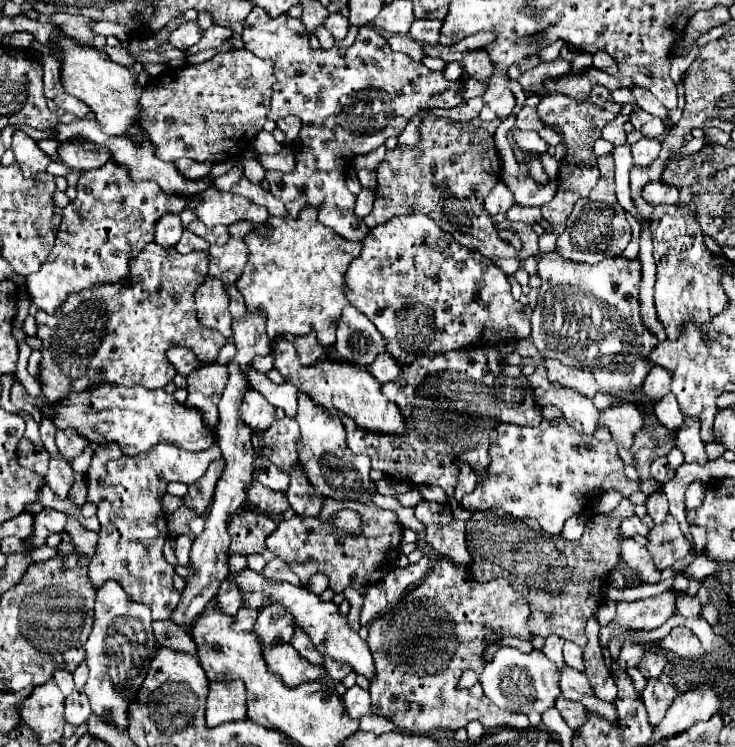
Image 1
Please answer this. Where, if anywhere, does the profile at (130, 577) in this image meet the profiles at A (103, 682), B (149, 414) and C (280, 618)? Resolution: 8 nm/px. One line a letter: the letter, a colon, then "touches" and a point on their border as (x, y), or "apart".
A: touches (124, 591)
B: touches (154, 446)
C: apart

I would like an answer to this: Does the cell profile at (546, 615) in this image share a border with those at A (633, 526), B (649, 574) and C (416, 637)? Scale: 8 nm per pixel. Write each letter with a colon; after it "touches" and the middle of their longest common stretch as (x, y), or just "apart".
A: touches (620, 524)
B: touches (619, 551)
C: touches (513, 588)

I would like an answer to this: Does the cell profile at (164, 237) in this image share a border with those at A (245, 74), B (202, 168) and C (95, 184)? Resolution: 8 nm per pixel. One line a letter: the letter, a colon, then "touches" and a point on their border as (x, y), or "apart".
A: apart
B: apart
C: touches (159, 219)

